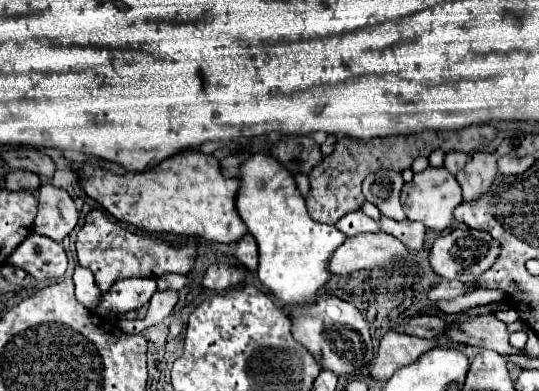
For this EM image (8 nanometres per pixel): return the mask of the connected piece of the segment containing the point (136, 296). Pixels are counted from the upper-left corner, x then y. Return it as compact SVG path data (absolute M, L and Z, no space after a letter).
M125 278L117 280L107 292L99 296L97 314L119 316L141 308L155 294L157 284L153 278Z

